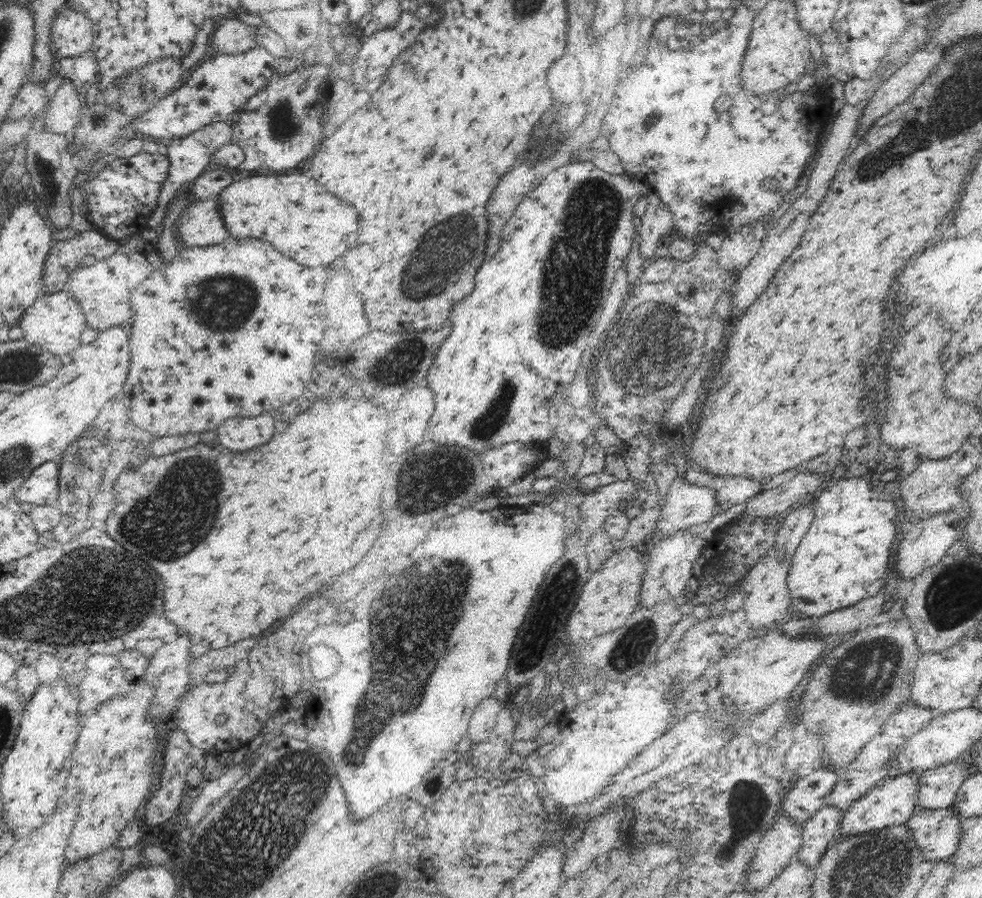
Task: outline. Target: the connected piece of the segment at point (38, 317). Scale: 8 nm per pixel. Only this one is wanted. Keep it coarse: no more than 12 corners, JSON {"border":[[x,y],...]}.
{"border":[[68,290],[43,292],[17,323],[21,336],[65,357],[85,314]]}

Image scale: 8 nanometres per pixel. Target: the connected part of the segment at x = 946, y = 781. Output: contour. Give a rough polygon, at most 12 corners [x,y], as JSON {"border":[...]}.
{"border":[[941,766],[920,776],[918,806],[952,807],[962,784]]}

